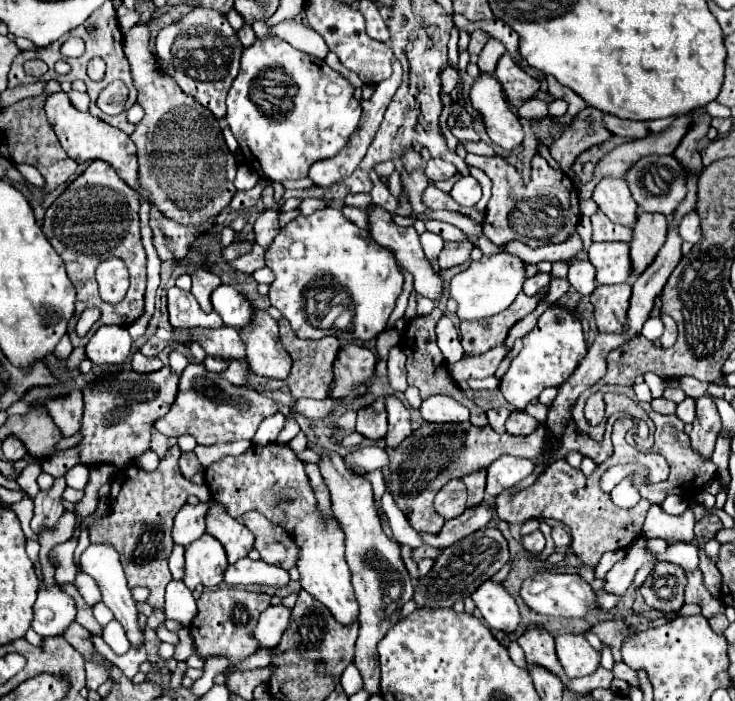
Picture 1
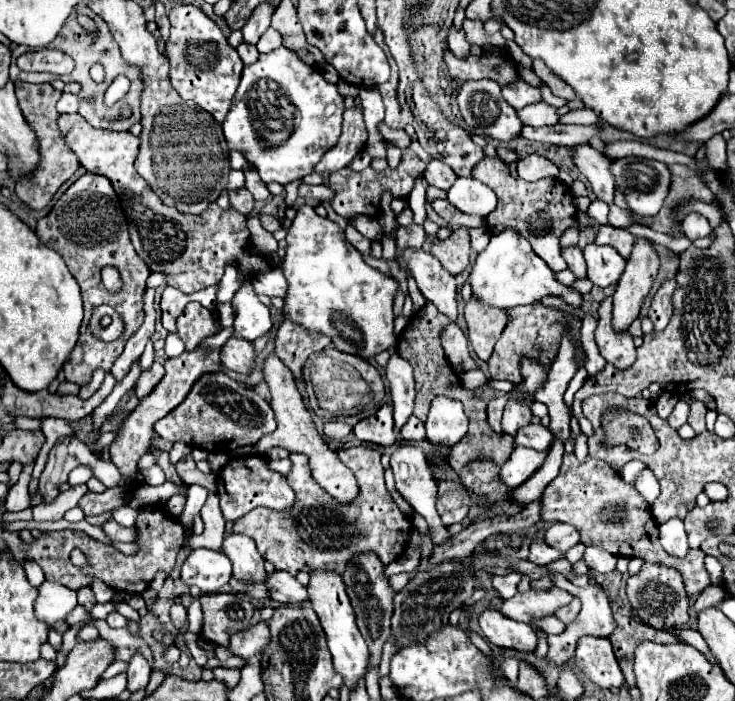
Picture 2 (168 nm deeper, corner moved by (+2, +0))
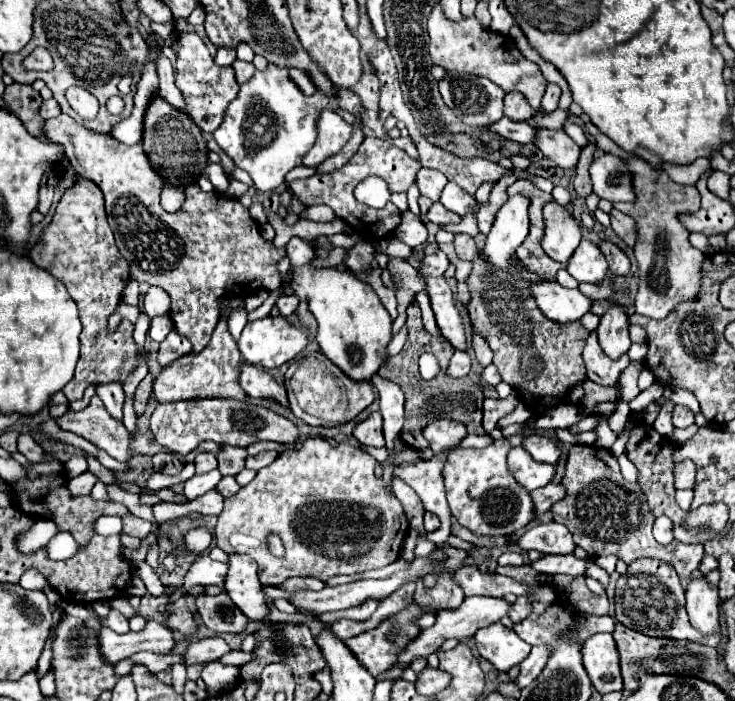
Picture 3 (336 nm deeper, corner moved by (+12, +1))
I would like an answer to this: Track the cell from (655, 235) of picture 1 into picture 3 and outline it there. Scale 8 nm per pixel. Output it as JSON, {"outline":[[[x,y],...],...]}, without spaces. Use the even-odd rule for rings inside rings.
{"outline":[[[614,303],[610,311],[604,313],[598,325],[598,343],[606,357],[612,361],[620,359],[624,353],[628,353],[632,341],[628,337],[628,317],[624,313],[624,307]]]}

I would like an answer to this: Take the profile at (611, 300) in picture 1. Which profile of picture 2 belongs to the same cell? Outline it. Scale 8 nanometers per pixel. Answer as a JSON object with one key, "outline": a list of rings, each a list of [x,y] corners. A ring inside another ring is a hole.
{"outline":[[[606,296],[598,308],[598,328],[596,328],[596,344],[600,354],[618,368],[628,368],[636,358],[636,346],[632,342],[632,334],[618,334],[612,328],[612,296]]]}

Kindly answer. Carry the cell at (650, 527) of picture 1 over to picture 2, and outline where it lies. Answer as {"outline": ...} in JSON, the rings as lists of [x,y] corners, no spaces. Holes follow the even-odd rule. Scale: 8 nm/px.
{"outline":[[[644,470],[642,474],[640,474],[640,478],[636,480],[636,490],[642,494],[642,498],[648,502],[648,504],[652,504],[654,500],[660,494],[660,485],[659,481],[652,474],[652,470]]]}

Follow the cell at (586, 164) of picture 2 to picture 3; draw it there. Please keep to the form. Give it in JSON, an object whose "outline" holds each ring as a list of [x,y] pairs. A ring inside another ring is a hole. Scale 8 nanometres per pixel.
{"outline":[[[536,127],[534,145],[562,169],[574,169],[580,157],[580,147],[564,133]]]}

